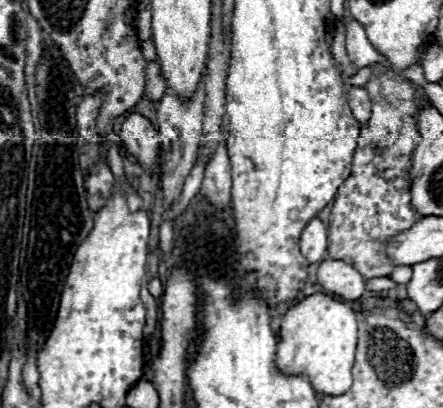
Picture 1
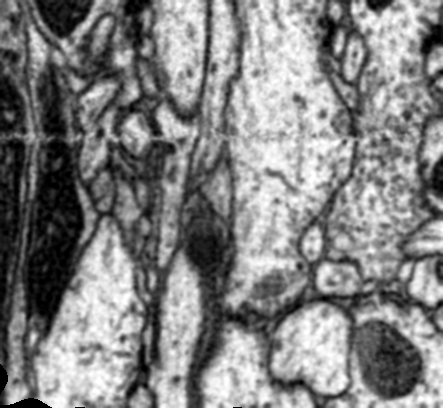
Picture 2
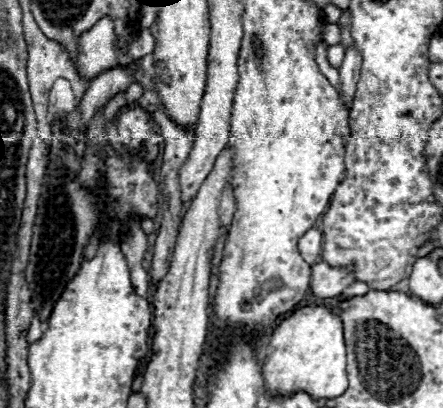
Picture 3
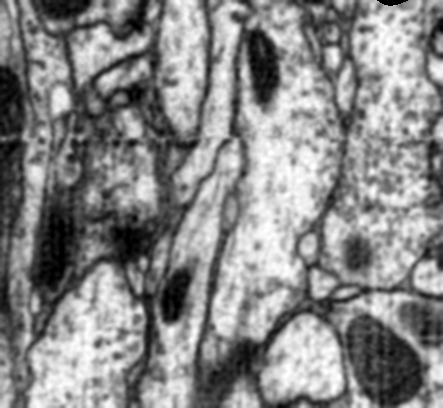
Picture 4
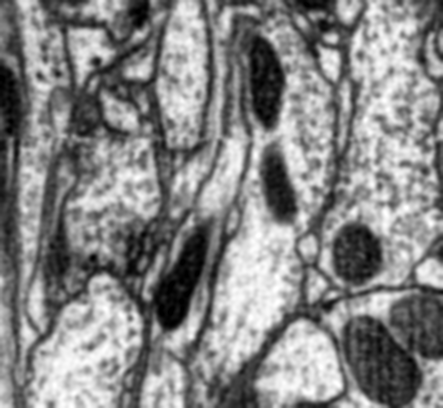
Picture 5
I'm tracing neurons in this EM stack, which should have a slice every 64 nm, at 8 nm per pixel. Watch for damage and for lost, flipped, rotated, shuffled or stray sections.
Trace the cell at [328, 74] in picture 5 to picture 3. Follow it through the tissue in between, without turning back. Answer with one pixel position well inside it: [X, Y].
[335, 54]

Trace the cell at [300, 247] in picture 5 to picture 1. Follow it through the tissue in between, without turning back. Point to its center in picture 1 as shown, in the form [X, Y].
[314, 240]

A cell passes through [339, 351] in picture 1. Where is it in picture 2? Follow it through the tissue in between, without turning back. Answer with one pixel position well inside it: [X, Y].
[312, 345]

